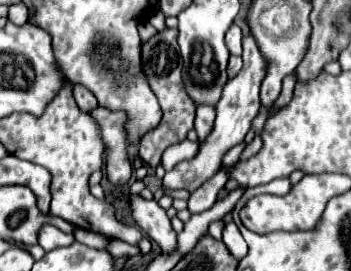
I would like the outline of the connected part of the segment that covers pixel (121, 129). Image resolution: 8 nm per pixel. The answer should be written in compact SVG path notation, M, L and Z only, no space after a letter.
M96 106L90 110L90 116L100 126L100 136L106 146L106 174L108 182L122 188L122 184L128 184L132 176L132 164L128 158L128 114L122 110L114 112L104 106Z

